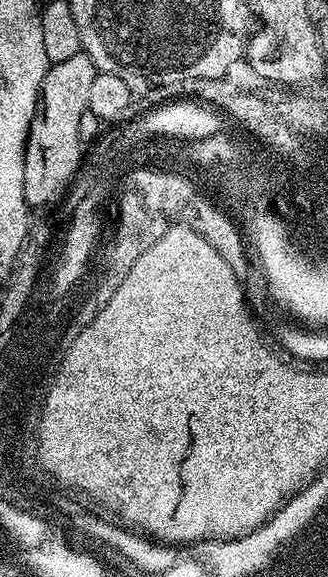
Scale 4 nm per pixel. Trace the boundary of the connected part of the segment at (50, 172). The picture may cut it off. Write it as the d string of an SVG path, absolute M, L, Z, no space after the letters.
M80 52L65 63L51 65L47 70L43 86L39 89L39 103L35 107L35 114L29 127L27 146L25 147L25 175L23 176L23 190L28 206L47 207L50 201L55 201L68 192L69 186L75 180L76 173L85 156L85 143L81 139L81 115L85 115L89 103L89 90L92 85L92 60L89 55Z

